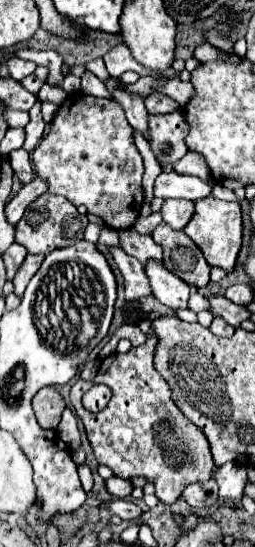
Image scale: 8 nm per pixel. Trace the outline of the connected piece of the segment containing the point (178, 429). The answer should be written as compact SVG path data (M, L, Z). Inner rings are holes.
M149 336L149 340L143 346L131 348L127 354L111 354L107 356L93 382L77 380L71 388L71 404L77 412L77 416L83 420L83 426L87 430L87 438L91 442L91 448L95 452L95 458L99 464L109 466L115 476L119 478L133 478L133 476L145 476L149 482L155 484L155 494L163 504L173 504L185 490L187 484L193 482L205 482L213 478L215 462L209 450L209 442L205 434L189 420L185 418L175 402L171 400L171 390L169 384L157 374L153 368L153 348L155 348L157 338ZM93 384L107 384L113 390L113 396L109 404L101 412L89 412L83 404L81 398L83 394L93 386Z

